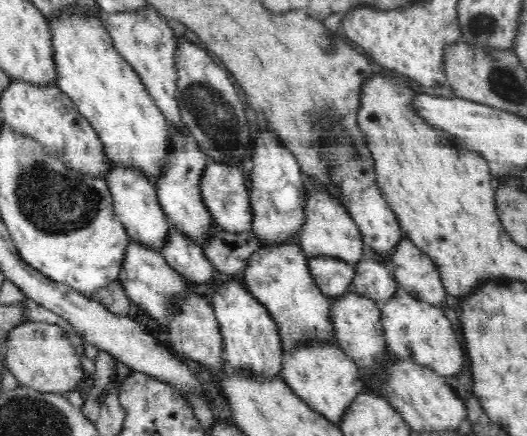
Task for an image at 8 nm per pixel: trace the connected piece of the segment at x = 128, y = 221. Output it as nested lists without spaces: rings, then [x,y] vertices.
[[[109,157],[105,159],[105,179],[112,196],[115,216],[123,224],[130,240],[141,241],[157,252],[163,251],[171,224],[158,203],[158,192],[154,181],[137,168],[126,168],[126,165],[119,164]]]

